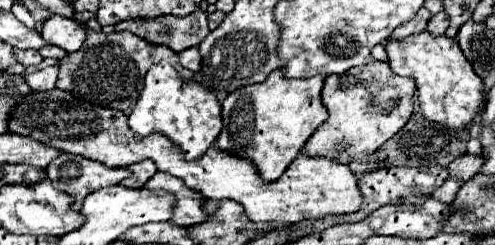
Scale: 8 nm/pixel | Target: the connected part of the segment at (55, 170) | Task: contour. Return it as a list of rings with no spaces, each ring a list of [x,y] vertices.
[[[58,155],[48,165],[48,179],[54,183],[54,187],[74,197],[74,211],[82,209],[86,195],[118,185],[126,177],[130,177],[128,169],[102,167],[102,163],[94,163],[78,155]]]

